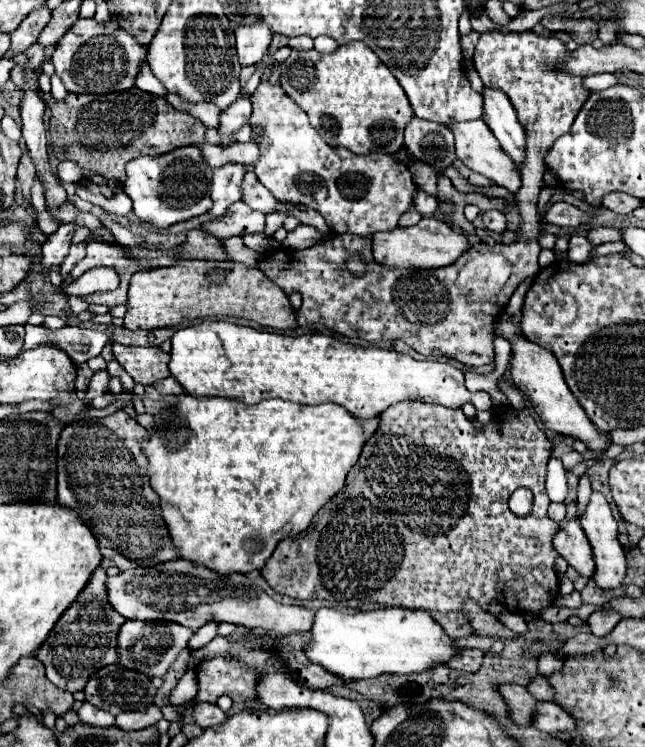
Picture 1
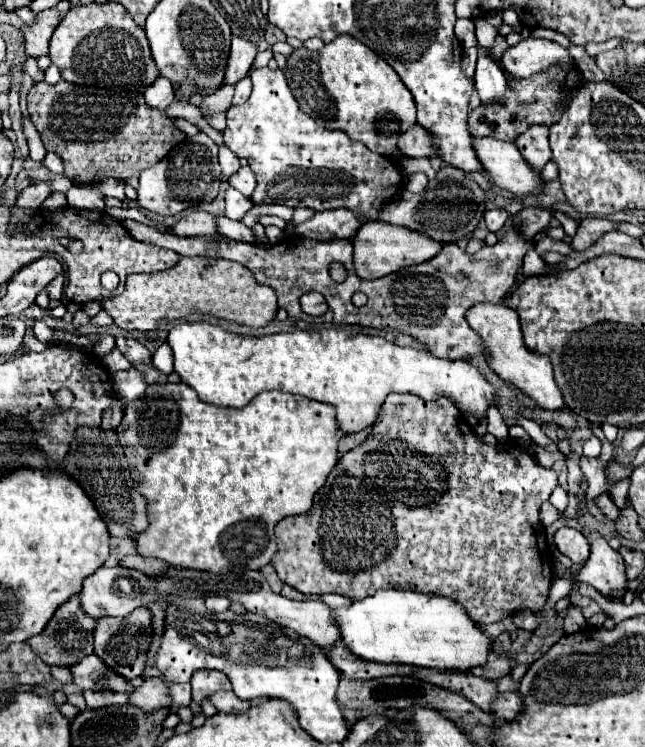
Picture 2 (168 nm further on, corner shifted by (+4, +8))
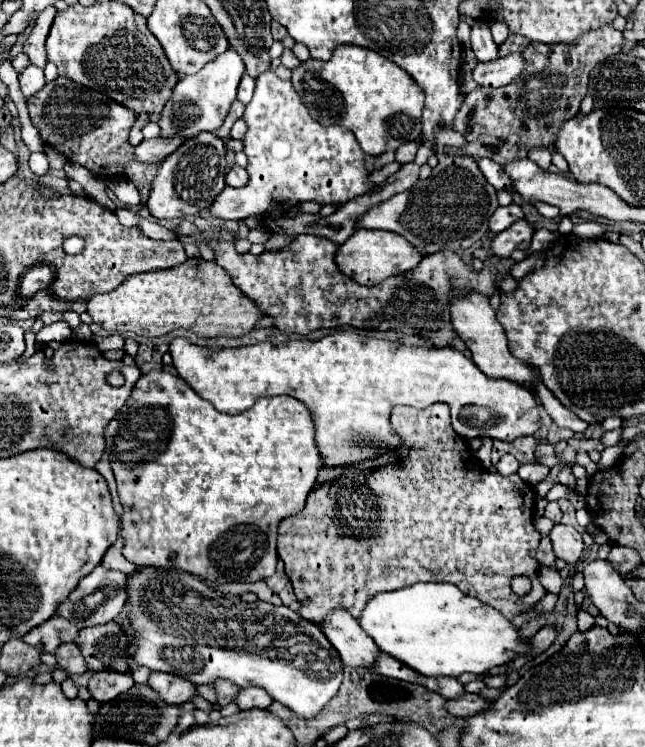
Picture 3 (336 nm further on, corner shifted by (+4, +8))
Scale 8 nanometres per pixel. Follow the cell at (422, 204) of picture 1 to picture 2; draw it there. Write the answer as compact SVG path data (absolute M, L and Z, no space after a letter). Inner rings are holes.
M417 172L417 174L411 174L411 176L407 178L405 188L407 188L409 192L419 192L419 190L425 190L425 184L427 184L427 176L425 176L423 172Z

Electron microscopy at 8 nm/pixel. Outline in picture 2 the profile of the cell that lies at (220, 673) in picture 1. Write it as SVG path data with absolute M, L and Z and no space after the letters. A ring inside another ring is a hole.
M199 670L191 678L193 684L193 702L201 704L209 694L217 690L231 690L229 678L219 670Z

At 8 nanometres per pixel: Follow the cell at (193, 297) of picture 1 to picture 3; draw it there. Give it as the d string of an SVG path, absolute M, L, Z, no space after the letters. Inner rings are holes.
M189 258L181 266L133 274L115 290L95 294L87 302L93 322L111 334L131 336L167 336L177 328L195 332L199 338L237 338L247 334L263 316L259 308L231 282L227 272L215 262Z

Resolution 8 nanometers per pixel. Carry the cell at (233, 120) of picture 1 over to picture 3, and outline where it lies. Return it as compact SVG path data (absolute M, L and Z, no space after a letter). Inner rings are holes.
M245 74L245 76L241 78L241 82L239 82L237 98L239 98L243 104L249 104L249 102L251 102L251 96L253 96L253 88L255 88L255 80Z

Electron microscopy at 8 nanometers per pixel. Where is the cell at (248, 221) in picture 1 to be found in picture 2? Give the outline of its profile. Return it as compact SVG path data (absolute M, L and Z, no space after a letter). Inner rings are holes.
M189 210L175 226L167 228L169 234L177 236L203 236L203 234L219 234L215 214L209 214L205 210Z

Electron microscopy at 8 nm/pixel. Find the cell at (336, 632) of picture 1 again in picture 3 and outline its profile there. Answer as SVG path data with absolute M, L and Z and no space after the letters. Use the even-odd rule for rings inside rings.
M429 582L413 584L393 592L381 592L369 600L361 618L361 628L375 640L375 644L389 656L401 660L415 672L423 676L459 676L463 672L487 674L495 666L503 666L517 656L529 656L531 638L519 636L519 630L501 616L495 608L483 604L481 600L463 594L457 586L449 582Z

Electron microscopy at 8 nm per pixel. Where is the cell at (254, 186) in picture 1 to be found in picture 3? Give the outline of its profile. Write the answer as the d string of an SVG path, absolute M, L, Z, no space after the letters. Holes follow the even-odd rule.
M233 166L233 168L227 172L225 180L227 180L229 186L239 188L239 186L245 186L245 184L247 184L249 176L247 176L247 170L245 170L245 168L241 168L241 166Z

